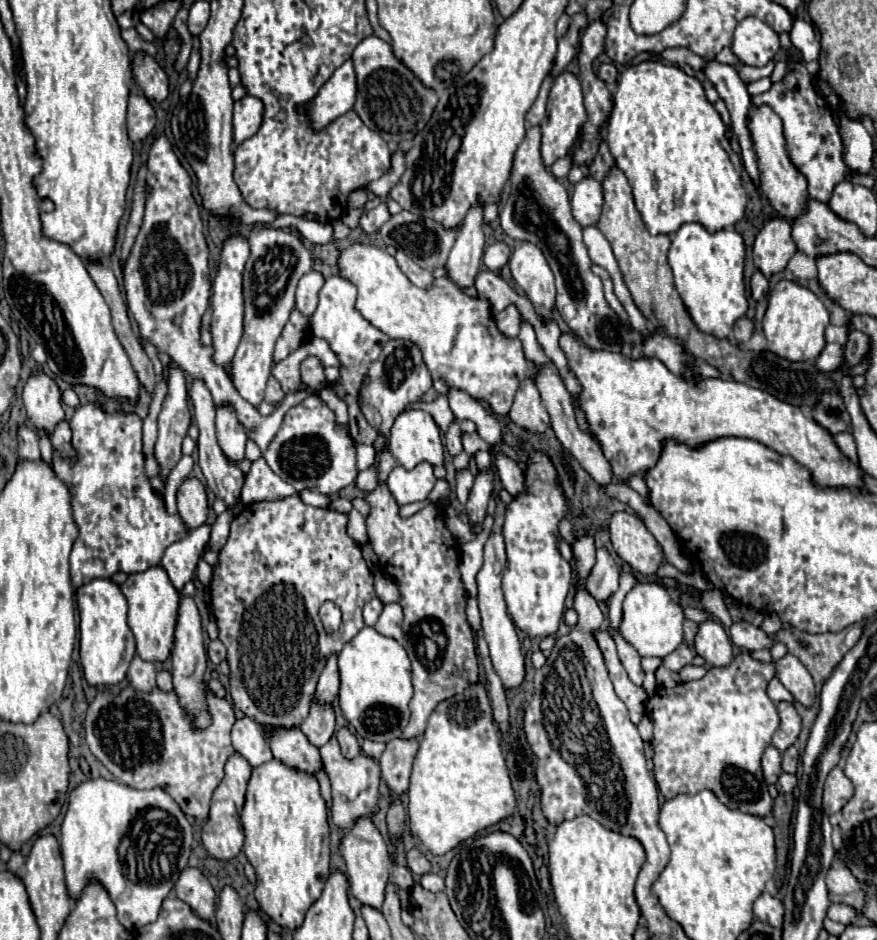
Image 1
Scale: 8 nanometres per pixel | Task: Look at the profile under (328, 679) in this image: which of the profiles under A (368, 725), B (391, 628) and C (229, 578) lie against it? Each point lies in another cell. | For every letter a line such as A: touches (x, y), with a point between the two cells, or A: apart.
A: touches (338, 674)
B: apart
C: touches (321, 672)

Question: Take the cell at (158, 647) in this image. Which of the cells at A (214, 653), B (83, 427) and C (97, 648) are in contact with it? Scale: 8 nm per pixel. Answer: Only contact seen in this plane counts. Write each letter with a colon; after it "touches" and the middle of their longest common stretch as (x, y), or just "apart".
A: apart
B: touches (144, 569)
C: touches (126, 618)

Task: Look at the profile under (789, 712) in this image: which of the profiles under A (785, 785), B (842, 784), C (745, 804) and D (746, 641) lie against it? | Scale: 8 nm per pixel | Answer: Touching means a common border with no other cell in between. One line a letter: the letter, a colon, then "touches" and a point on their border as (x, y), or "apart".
A: apart
B: apart
C: touches (778, 723)
D: apart

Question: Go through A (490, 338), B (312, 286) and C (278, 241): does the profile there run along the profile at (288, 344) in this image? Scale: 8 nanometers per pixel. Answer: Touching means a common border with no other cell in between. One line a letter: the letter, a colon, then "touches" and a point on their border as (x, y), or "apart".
A: apart
B: touches (302, 314)
C: touches (279, 336)

